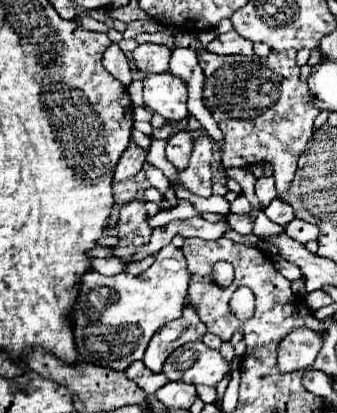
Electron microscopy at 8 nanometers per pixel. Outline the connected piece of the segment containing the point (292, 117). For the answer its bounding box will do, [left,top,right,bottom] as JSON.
[198,51,320,195]

